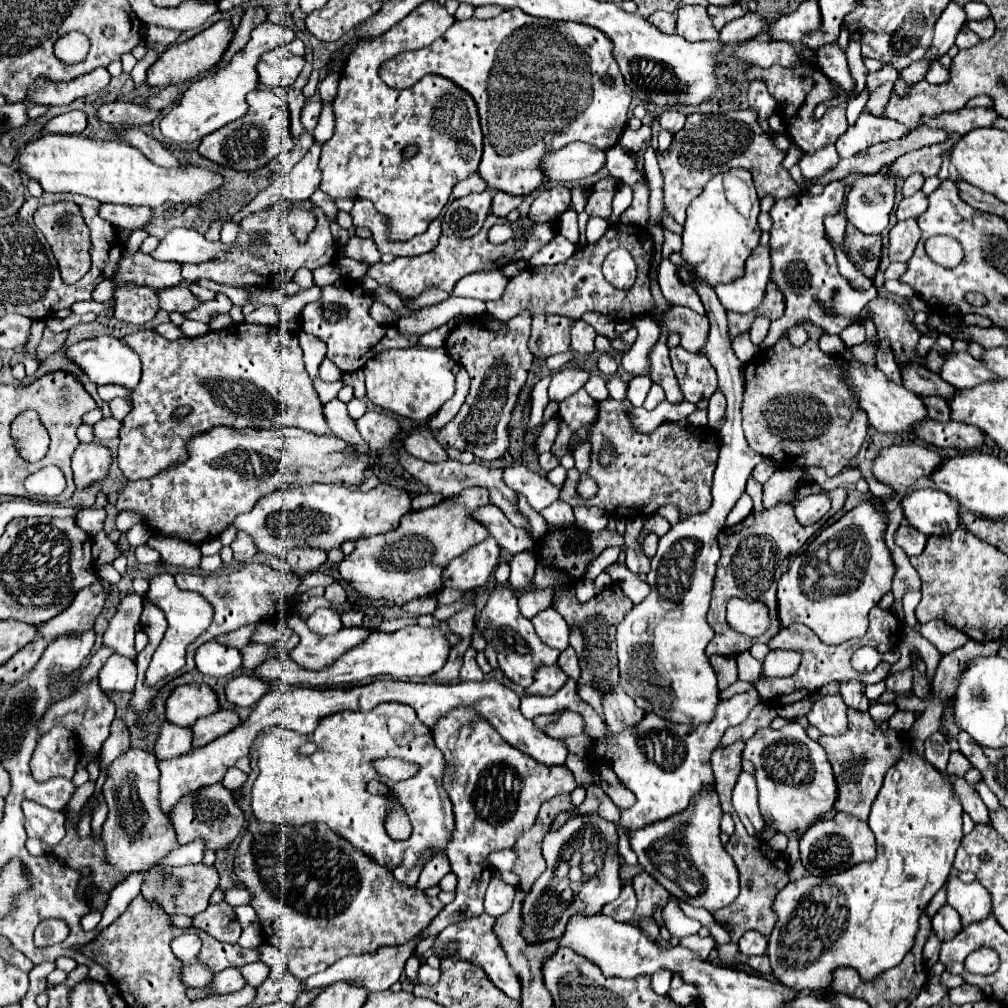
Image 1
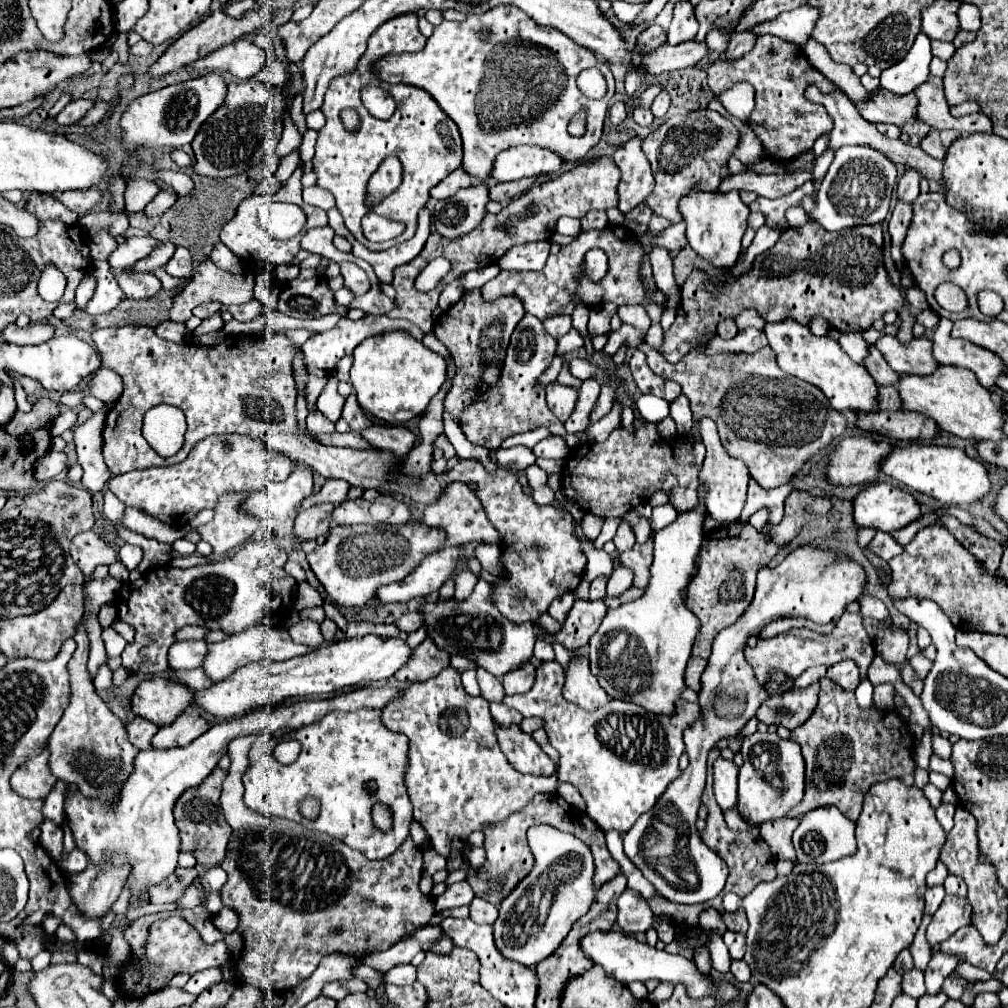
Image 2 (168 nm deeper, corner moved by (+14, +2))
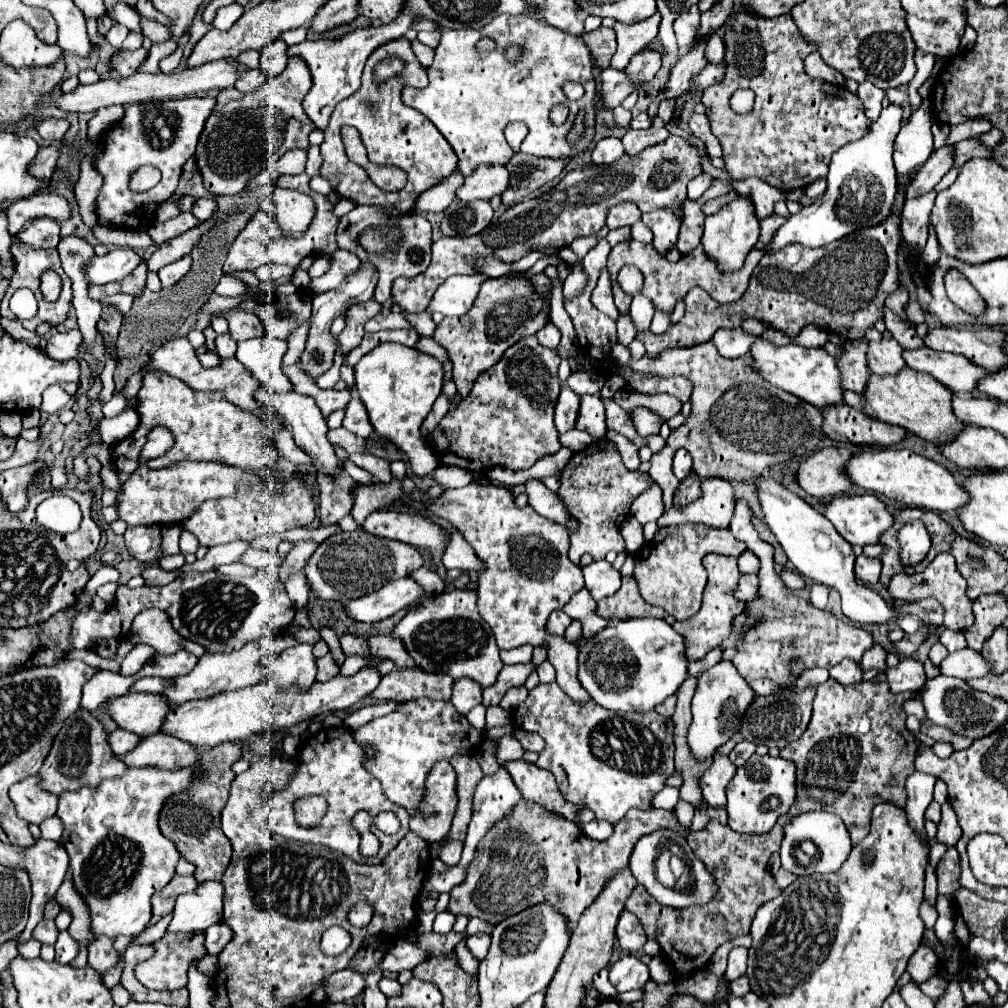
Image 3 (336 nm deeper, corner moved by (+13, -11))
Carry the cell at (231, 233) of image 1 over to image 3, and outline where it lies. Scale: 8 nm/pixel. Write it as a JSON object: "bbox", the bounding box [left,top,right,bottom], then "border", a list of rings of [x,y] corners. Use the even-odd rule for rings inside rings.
{"bbox":[215,274,247,298],"border":[[[225,274],[225,276],[221,278],[221,282],[217,284],[215,292],[217,292],[219,296],[237,298],[237,296],[243,296],[243,294],[247,292],[247,286],[245,286],[241,280],[237,280],[237,278],[231,278],[231,276],[227,276],[227,274]]]}

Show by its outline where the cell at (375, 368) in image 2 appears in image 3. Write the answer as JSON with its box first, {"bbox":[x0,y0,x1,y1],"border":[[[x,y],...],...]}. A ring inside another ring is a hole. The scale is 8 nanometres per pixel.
{"bbox":[355,342,443,476],"border":[[[385,342],[359,360],[355,368],[355,380],[357,392],[369,412],[369,420],[375,432],[383,438],[389,438],[401,452],[405,452],[413,476],[431,474],[439,466],[439,462],[429,446],[423,442],[423,438],[419,438],[419,428],[443,388],[441,362],[415,348]]]}

